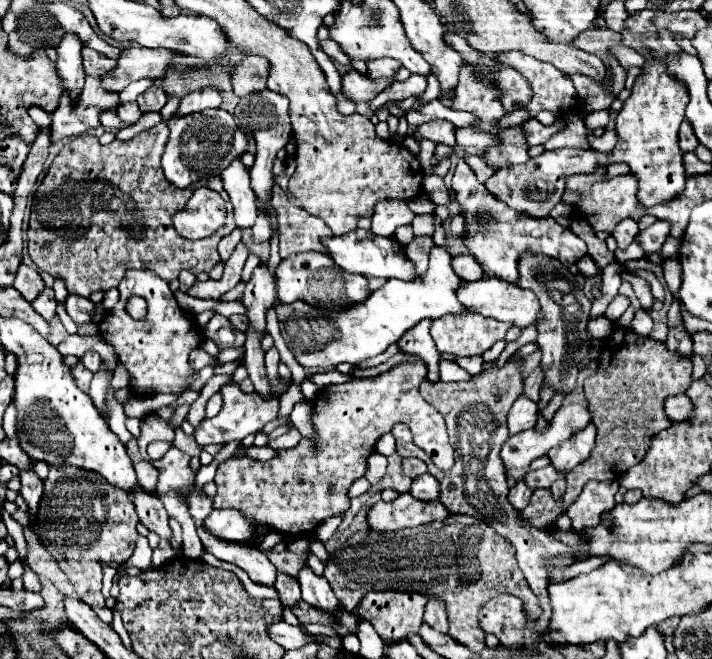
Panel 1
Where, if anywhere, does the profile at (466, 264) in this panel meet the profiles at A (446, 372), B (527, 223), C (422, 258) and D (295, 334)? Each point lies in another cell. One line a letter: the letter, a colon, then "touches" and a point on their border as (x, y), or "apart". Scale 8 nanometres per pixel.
A: apart
B: touches (478, 263)
C: apart
D: touches (454, 270)

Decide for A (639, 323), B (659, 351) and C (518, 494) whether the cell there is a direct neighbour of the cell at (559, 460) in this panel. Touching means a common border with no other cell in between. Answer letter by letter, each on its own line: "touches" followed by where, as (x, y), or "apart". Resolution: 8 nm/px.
A: apart
B: touches (590, 452)
C: apart

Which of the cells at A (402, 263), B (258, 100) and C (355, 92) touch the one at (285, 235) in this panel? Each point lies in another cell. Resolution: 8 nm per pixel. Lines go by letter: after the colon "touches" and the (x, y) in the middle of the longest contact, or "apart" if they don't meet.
A: touches (323, 245)
B: touches (272, 192)
C: apart

